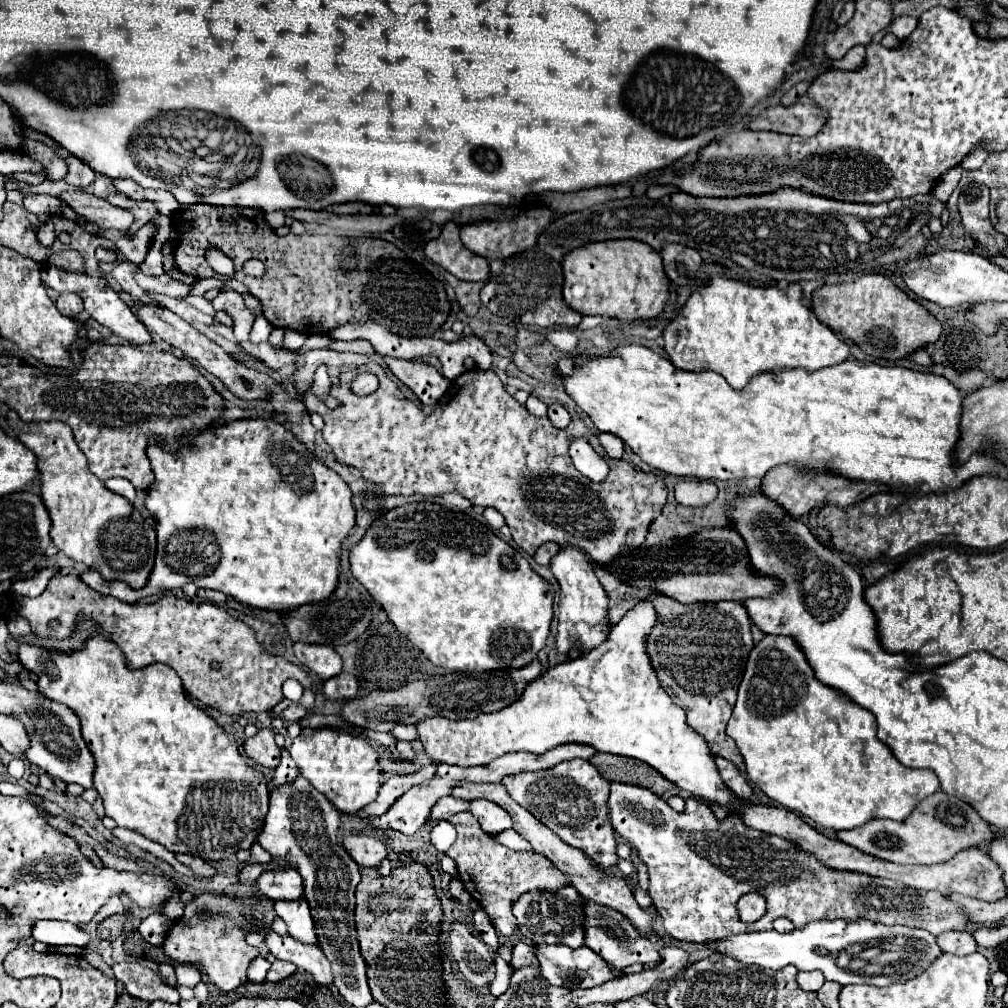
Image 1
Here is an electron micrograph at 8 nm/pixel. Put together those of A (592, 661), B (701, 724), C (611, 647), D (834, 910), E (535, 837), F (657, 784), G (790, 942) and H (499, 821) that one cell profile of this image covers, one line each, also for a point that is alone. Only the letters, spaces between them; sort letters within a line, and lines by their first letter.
A C
B
D
E
F
G
H

